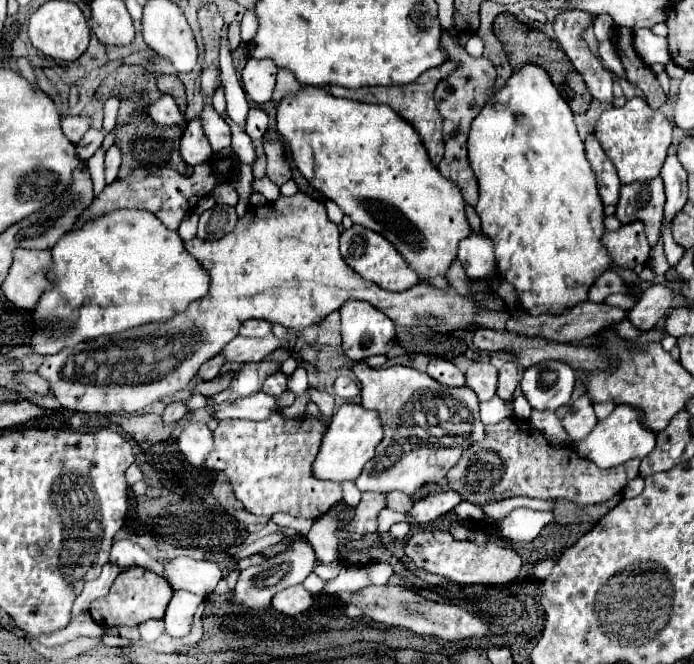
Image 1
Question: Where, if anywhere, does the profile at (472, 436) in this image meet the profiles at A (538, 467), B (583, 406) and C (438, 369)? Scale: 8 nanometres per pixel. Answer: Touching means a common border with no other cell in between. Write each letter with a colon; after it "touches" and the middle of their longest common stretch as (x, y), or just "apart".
A: touches (466, 449)
B: apart
C: touches (442, 383)

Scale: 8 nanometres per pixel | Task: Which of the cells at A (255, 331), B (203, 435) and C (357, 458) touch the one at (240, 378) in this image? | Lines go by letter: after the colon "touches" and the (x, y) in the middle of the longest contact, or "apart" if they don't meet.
A: apart
B: apart
C: apart

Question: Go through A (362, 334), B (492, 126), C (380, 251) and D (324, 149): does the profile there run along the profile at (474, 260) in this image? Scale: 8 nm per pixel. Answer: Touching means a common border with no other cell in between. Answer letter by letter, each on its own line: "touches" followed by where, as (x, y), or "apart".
A: apart
B: touches (493, 250)
C: apart
D: touches (459, 244)

